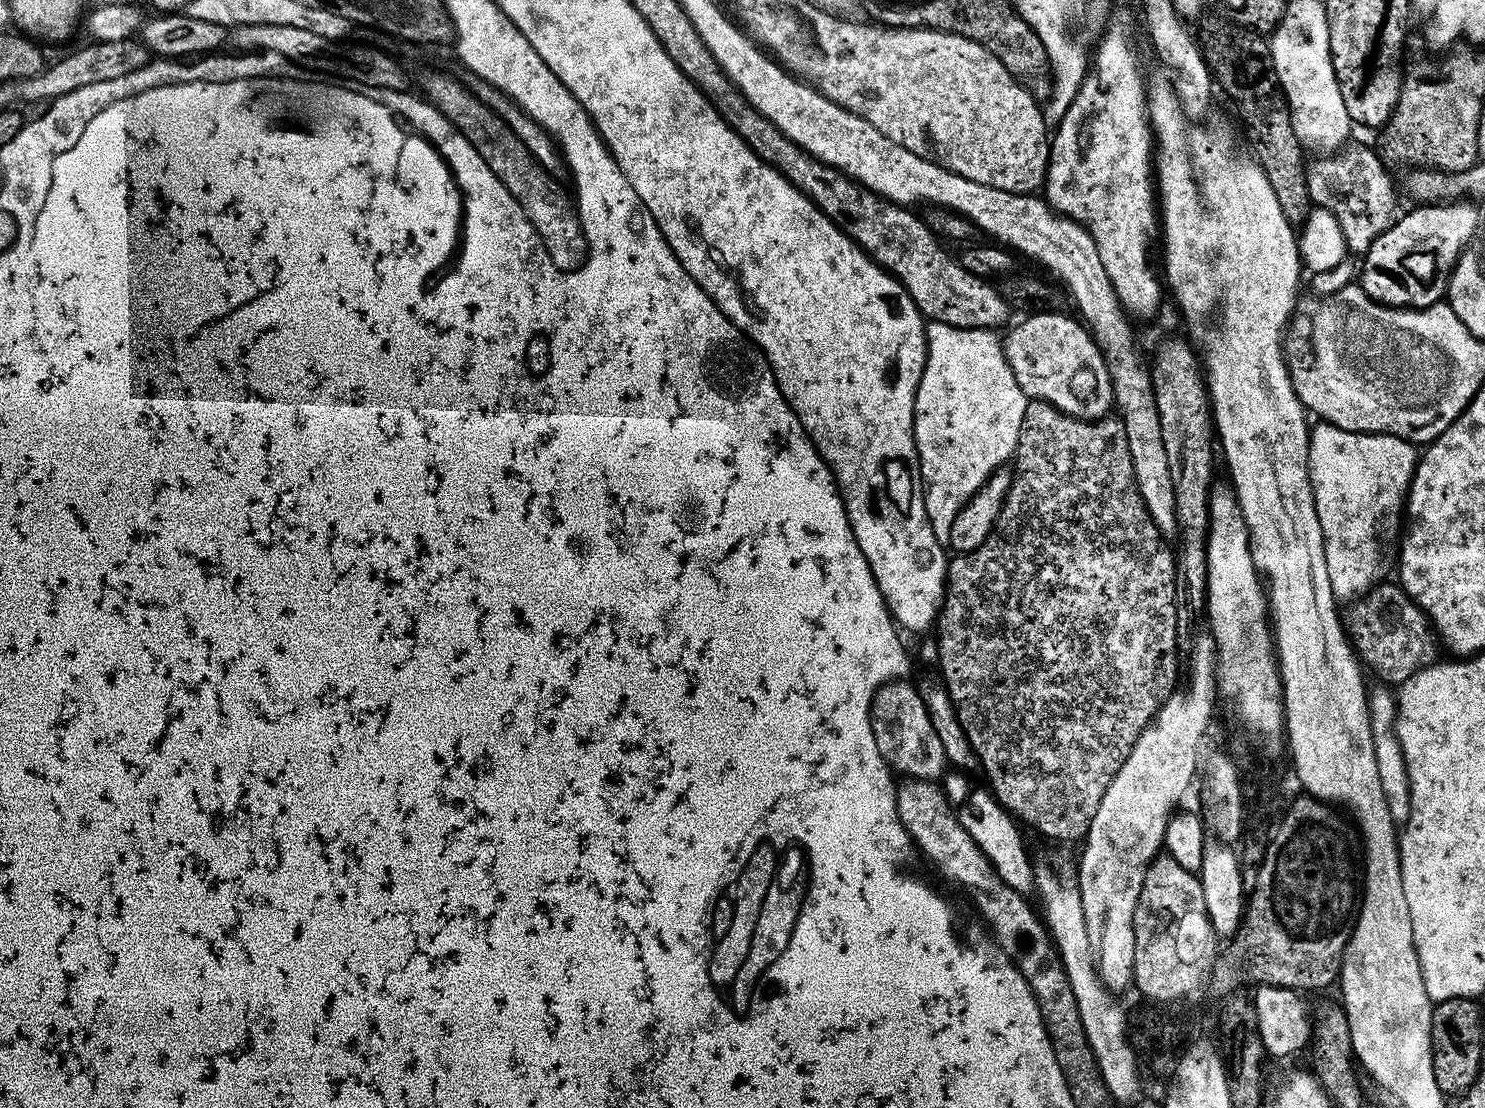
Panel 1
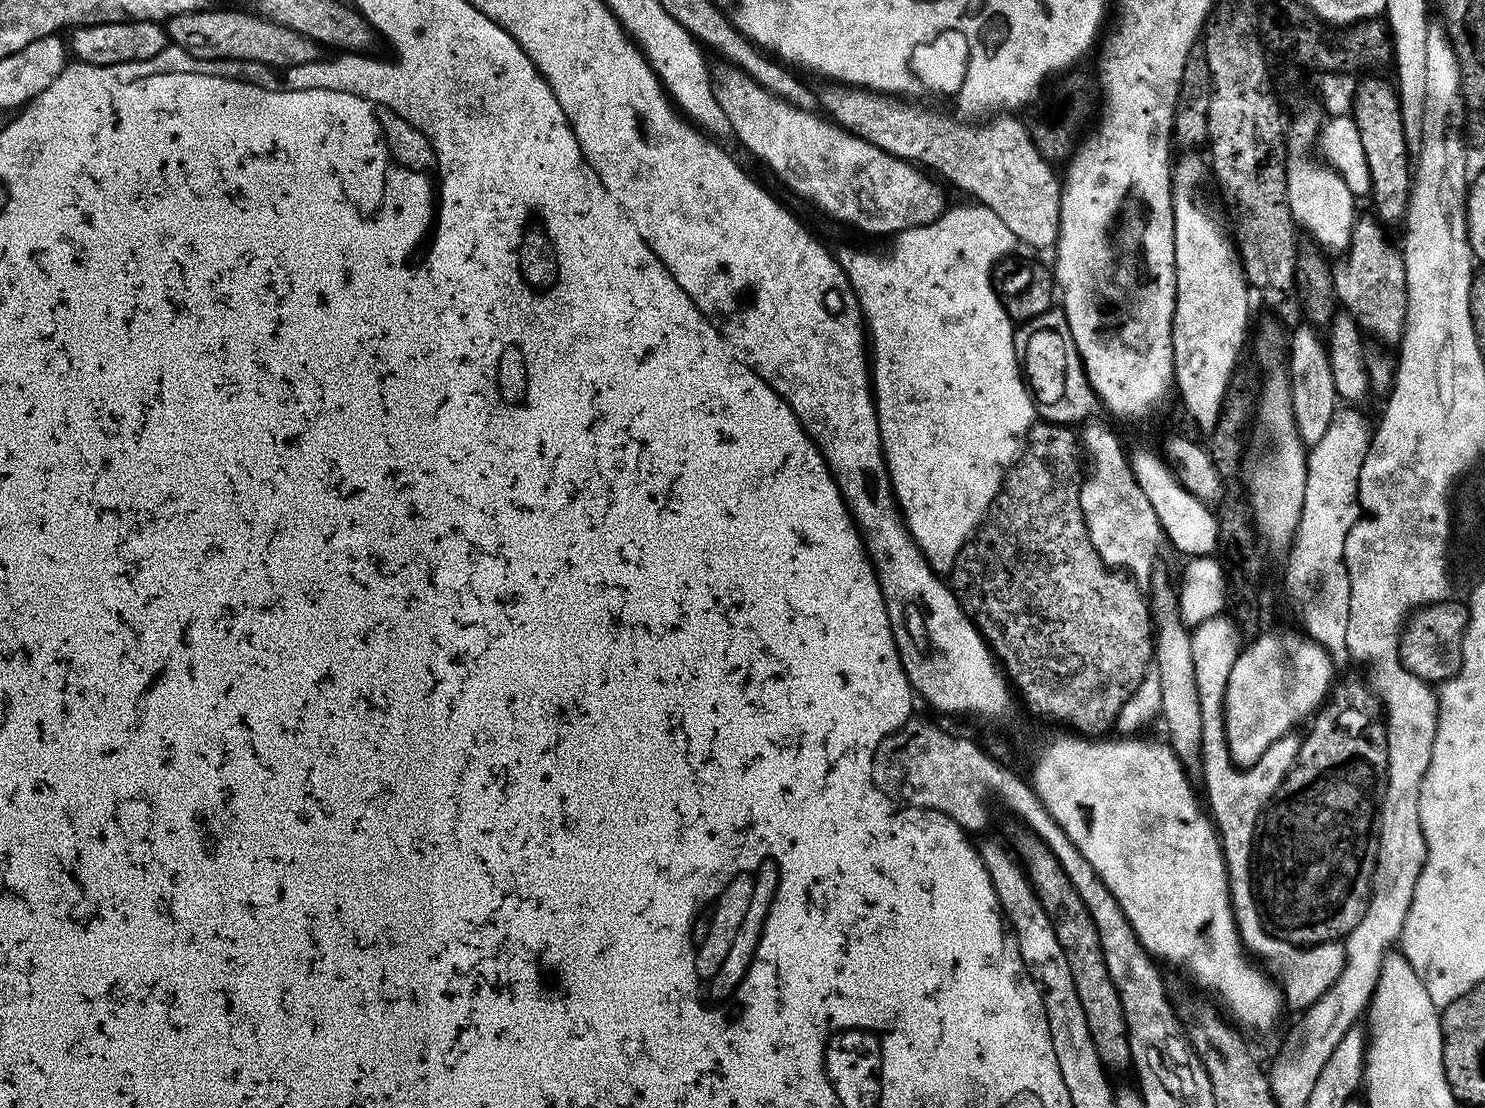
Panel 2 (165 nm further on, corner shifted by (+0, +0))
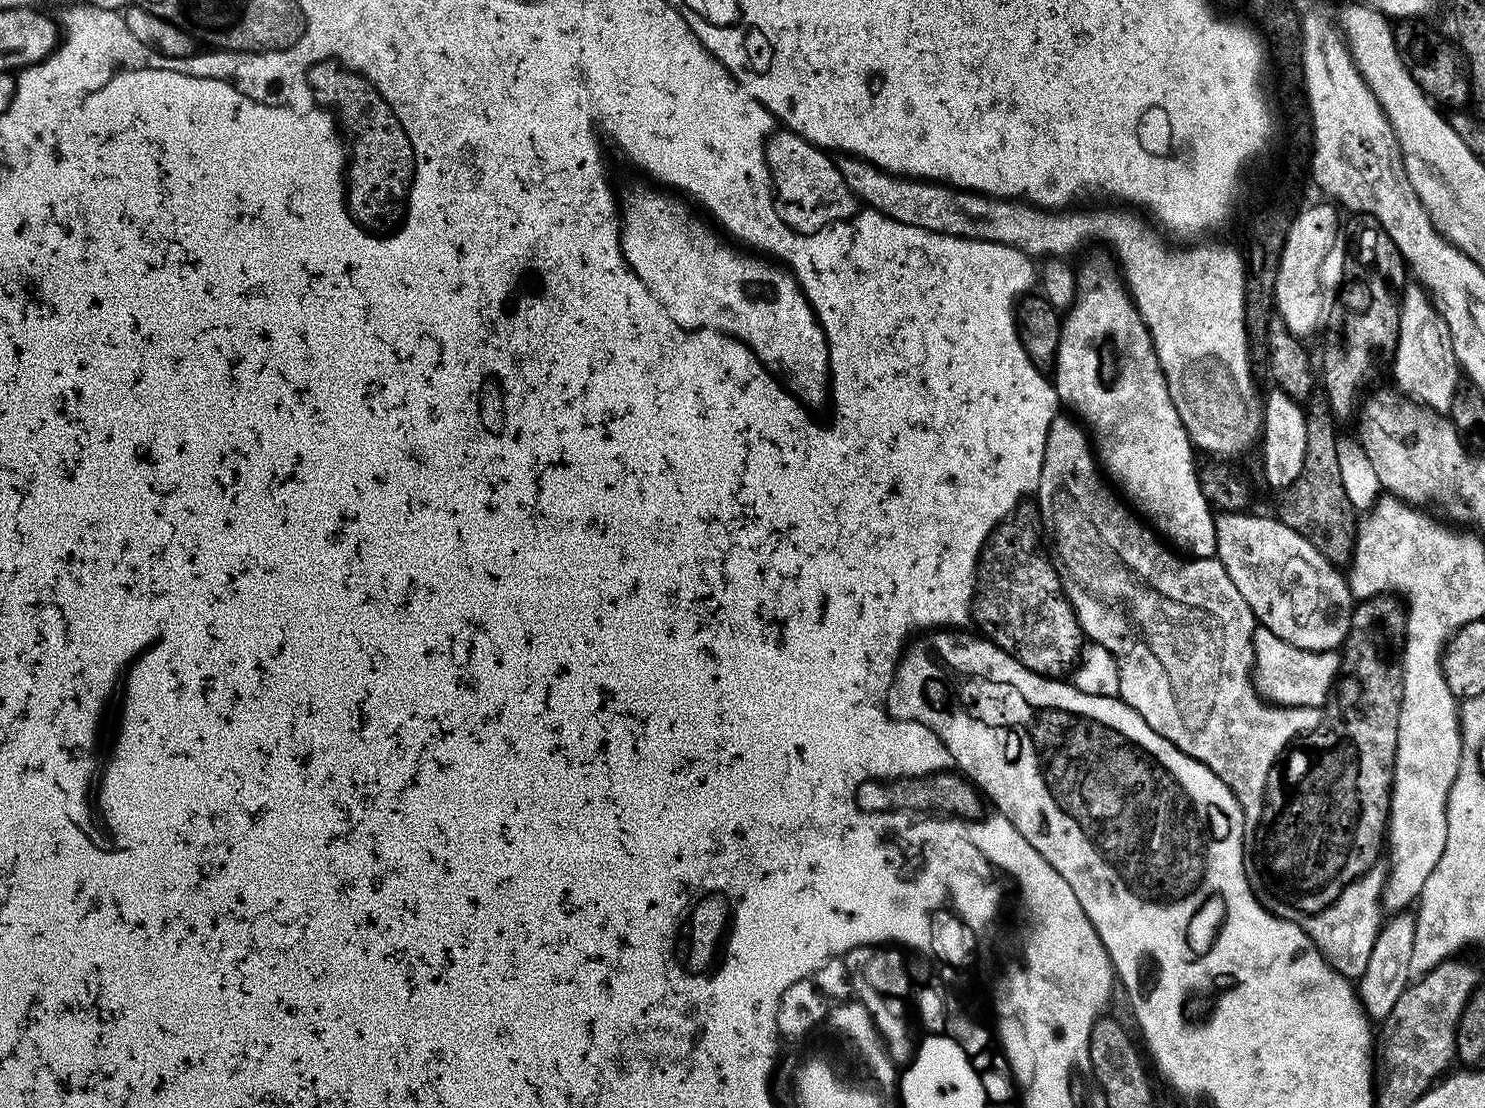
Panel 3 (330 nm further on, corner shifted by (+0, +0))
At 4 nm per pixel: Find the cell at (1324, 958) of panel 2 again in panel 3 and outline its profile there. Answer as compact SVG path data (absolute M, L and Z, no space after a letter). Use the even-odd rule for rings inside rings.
M1377 866L1367 875L1360 877L1339 895L1331 907L1321 913L1304 912L1292 901L1282 897L1275 887L1268 888L1264 884L1255 885L1255 896L1265 909L1276 917L1299 923L1336 972L1348 979L1358 980L1366 970L1370 952L1384 922L1382 914L1384 914L1383 893L1386 874L1381 870L1382 868Z

